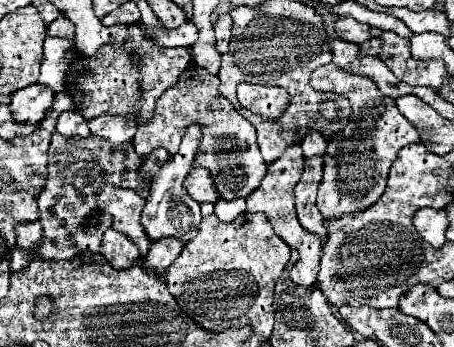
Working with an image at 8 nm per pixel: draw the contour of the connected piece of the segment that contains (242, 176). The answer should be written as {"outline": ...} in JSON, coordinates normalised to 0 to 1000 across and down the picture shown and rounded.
{"outline":[[[416,184],[412,202],[403,202],[394,236],[363,259],[346,288],[333,346],[315,352],[293,398],[297,438],[306,450],[324,450],[337,438],[337,427],[359,421],[372,444],[385,444],[394,432],[403,375],[421,352],[447,357],[443,427],[430,455],[430,478],[452,478],[465,490],[487,571],[513,576],[526,565],[548,565],[588,501],[588,467],[570,444],[562,363],[518,311],[509,311],[504,288],[482,271],[482,219],[460,213],[434,184]]]}

